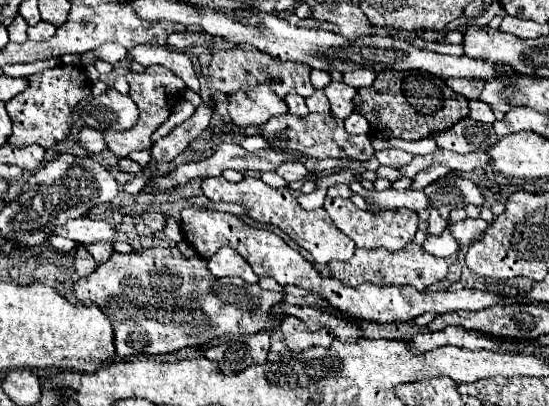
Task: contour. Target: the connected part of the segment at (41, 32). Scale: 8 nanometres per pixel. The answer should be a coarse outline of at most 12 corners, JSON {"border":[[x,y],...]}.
{"border":[[45,21],[27,29],[29,39],[45,41],[57,31]]}

